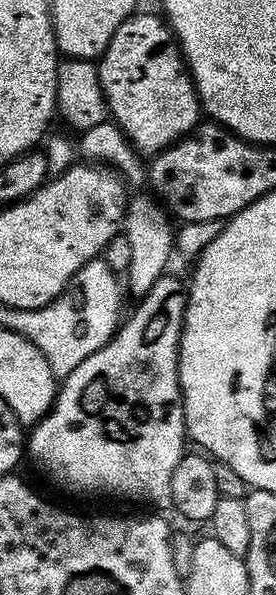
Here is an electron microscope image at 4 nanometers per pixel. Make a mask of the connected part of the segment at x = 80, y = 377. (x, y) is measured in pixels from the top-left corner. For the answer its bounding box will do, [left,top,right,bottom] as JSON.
[26,274,186,501]

